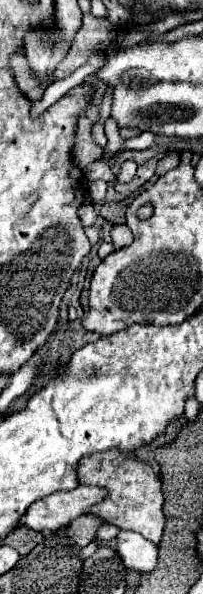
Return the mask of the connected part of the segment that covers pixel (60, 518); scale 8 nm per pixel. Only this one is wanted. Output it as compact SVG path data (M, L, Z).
M81 485L73 491L55 491L53 495L33 503L33 507L29 507L29 511L21 517L21 525L27 525L35 531L55 531L67 527L89 507L101 503L107 493L107 489L91 485Z

